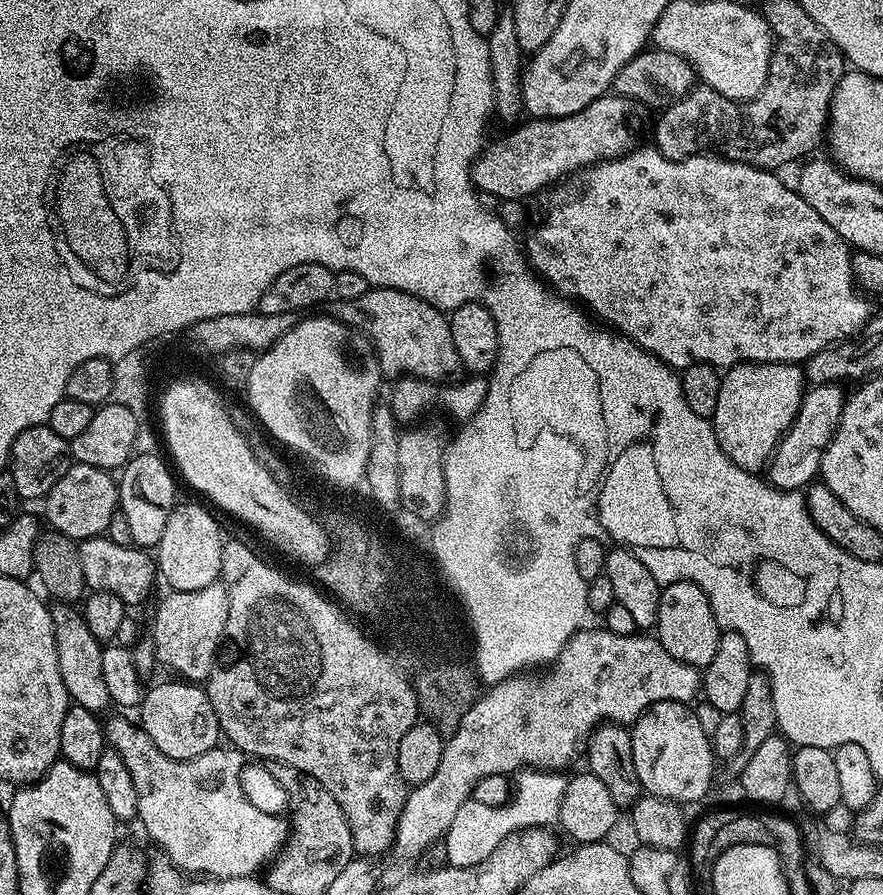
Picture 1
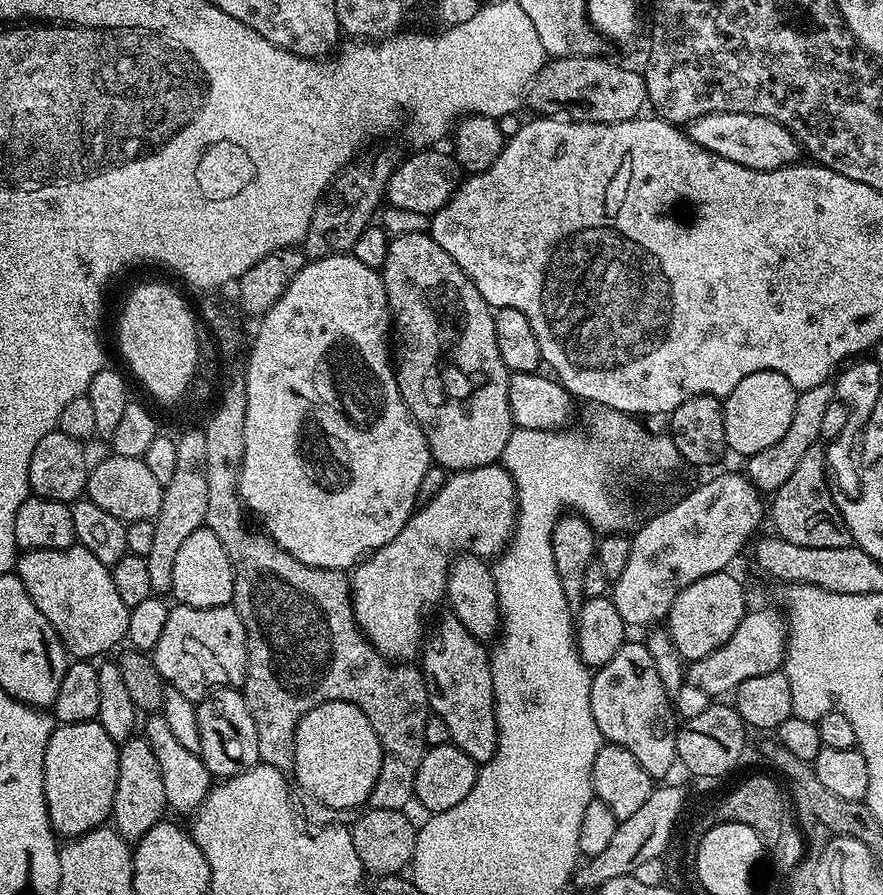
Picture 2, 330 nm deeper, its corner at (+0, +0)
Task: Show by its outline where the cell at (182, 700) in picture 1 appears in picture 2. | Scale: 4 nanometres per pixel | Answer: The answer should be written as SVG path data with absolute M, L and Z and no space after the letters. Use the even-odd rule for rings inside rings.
M213 688L203 700L195 705L195 708L196 732L200 735L198 755L213 777L236 776L239 772L250 770L254 765L261 763L258 754L258 730L254 730L254 718L250 714L247 702L244 700L243 691L234 688Z

